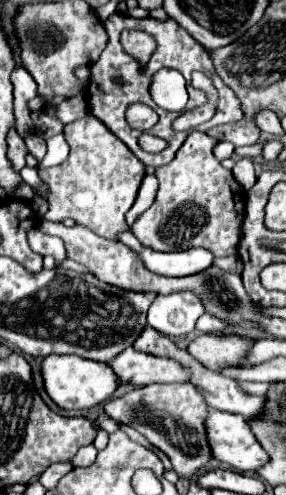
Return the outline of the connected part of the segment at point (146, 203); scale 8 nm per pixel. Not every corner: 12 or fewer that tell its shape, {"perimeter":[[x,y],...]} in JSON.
{"perimeter":[[143,178],[133,208],[127,212],[127,224],[153,204],[158,179]]}

